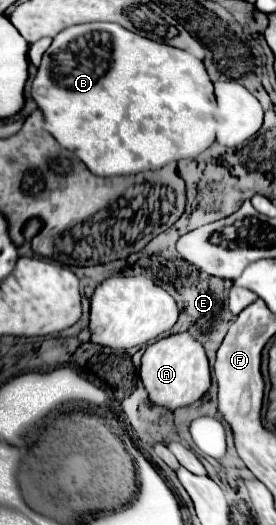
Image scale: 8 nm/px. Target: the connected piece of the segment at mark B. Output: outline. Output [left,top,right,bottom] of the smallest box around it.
[32,22,216,176]

